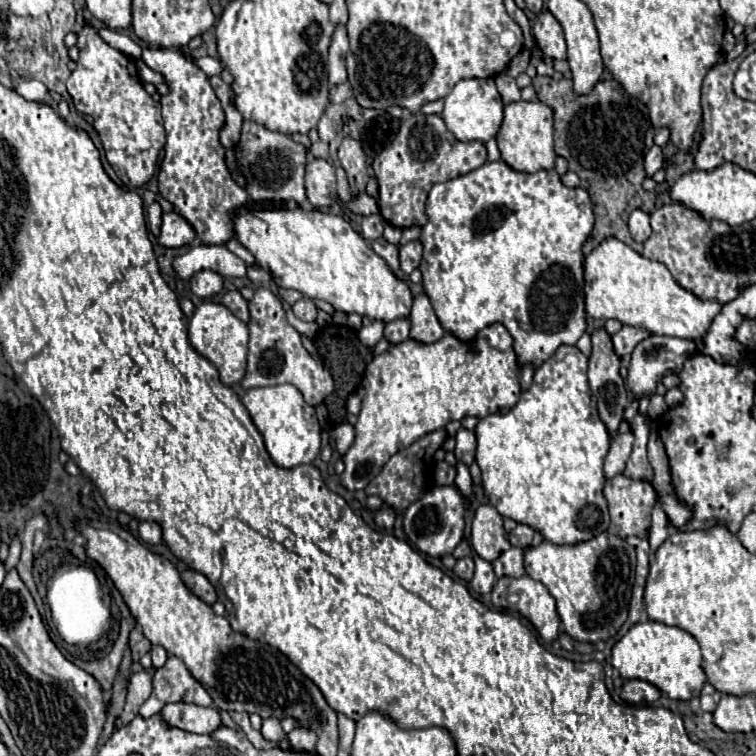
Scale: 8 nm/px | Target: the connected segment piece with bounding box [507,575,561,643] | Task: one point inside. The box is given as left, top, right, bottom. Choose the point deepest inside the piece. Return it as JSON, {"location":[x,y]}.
{"location":[529,597]}

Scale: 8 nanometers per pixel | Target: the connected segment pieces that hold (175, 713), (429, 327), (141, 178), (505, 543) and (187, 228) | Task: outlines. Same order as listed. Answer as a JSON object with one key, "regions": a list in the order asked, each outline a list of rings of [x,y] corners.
{"regions":[[[[171,703],[161,711],[163,719],[183,731],[211,735],[221,727],[221,715],[215,707],[199,707],[191,703]]],[[[425,293],[415,295],[409,321],[411,321],[411,335],[409,337],[413,341],[423,341],[425,345],[429,345],[431,341],[439,341],[439,337],[445,335]]],[[[89,25],[79,31],[77,47],[81,49],[77,59],[77,69],[67,79],[67,91],[79,113],[93,117],[93,127],[101,137],[105,157],[117,177],[129,189],[145,185],[157,167],[159,153],[165,145],[165,129],[161,117],[161,105],[143,89],[135,59],[113,47],[109,47]]],[[[481,505],[475,511],[471,525],[471,545],[475,553],[489,563],[493,563],[495,557],[499,557],[499,553],[511,547],[503,529],[503,517],[493,505]]],[[[175,211],[163,213],[163,225],[159,235],[159,243],[163,247],[183,247],[183,245],[189,245],[195,237],[197,237],[195,229],[185,217],[181,217]]]]}

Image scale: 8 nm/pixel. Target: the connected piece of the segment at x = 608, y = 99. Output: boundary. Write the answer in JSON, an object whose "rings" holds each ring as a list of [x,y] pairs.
{"rings":[[[537,75],[533,87],[539,101],[553,109],[555,153],[569,161],[569,171],[579,175],[579,187],[587,189],[593,203],[595,227],[583,253],[589,253],[591,243],[599,243],[607,237],[615,237],[641,253],[643,245],[633,241],[627,219],[633,209],[651,213],[655,207],[655,195],[641,187],[645,179],[643,157],[653,147],[655,137],[655,127],[649,121],[645,105],[627,95],[615,79],[601,81],[589,95],[575,95],[571,79],[555,81],[553,77]]]}

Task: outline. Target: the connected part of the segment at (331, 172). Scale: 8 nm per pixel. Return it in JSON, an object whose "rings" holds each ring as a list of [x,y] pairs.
{"rings":[[[313,159],[311,163],[307,163],[305,187],[307,199],[315,209],[329,207],[337,199],[335,169],[325,159]]]}

